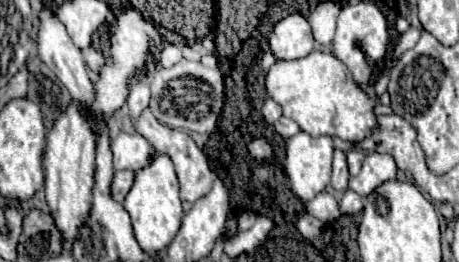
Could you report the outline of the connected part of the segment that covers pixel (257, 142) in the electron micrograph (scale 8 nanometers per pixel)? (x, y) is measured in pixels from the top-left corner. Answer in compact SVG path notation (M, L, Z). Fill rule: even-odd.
M254 139L248 145L248 149L250 149L250 155L254 159L268 159L272 155L272 147L270 147L270 143L266 139Z

